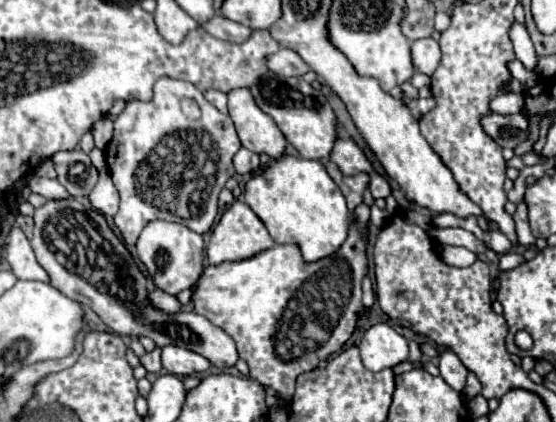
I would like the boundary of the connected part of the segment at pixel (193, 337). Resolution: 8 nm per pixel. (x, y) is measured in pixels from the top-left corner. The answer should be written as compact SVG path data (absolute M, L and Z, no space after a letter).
M76 199L48 201L34 211L32 247L38 263L50 275L50 285L66 297L88 305L116 333L146 335L158 347L178 345L190 349L220 369L236 365L238 351L234 339L206 317L194 311L162 315L158 309L150 307L146 277L136 267L124 243L112 233L104 215L96 209L86 209Z

